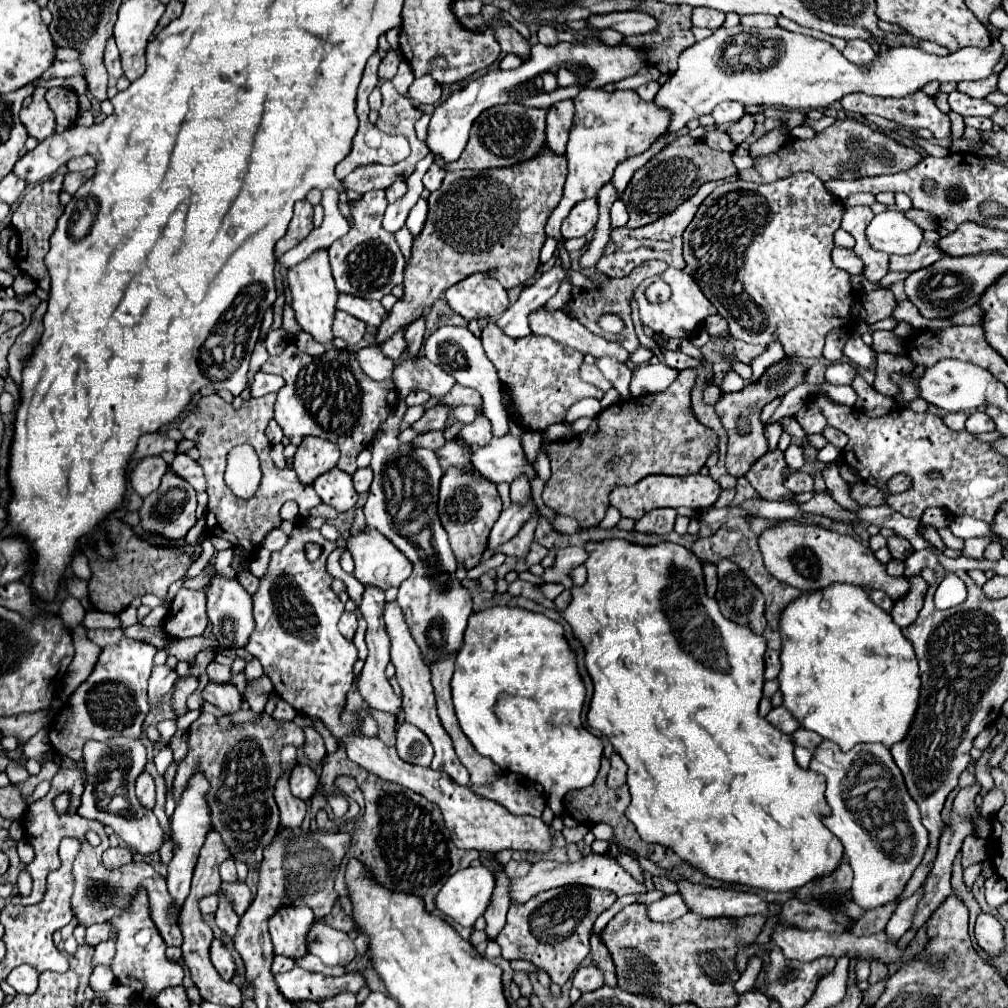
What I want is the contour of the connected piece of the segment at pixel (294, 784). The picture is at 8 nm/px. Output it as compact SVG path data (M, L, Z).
M299 764L293 768L291 774L291 792L301 800L311 800L319 788L319 776L313 772L311 766Z

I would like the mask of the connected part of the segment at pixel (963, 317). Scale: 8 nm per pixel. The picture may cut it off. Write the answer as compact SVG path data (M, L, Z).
M979 306L975 308L969 308L965 312L959 312L951 318L955 324L979 324L983 322L983 310L979 310Z

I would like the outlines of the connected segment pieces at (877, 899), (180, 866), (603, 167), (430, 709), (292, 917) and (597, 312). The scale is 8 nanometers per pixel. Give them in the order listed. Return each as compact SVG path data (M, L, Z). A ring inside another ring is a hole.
M821 742L817 754L831 756L829 762L811 760L811 770L823 774L827 780L825 798L831 808L831 816L823 822L839 836L845 846L845 856L855 872L851 898L863 910L875 910L889 902L895 902L915 868L921 864L927 850L929 834L921 824L919 808L907 794L901 770L893 762L889 750L881 744L859 744L849 752L841 752L833 742ZM861 766L867 766L869 778L875 778L875 790L849 790L847 782L853 778Z
M197 770L189 782L189 786L185 786L179 802L177 802L177 808L175 808L175 814L171 818L171 840L173 840L173 858L167 866L167 888L169 888L169 894L173 896L175 904L179 904L179 908L183 906L185 898L189 896L189 886L191 886L191 878L193 878L193 870L195 870L195 862L199 858L199 850L205 842L205 836L207 832L211 830L211 818L209 818L209 806L207 806L207 790L209 790L209 782L207 778L201 774L201 770Z
M587 88L587 90L581 90L573 102L575 102L575 124L571 128L567 154L565 154L567 166L569 166L565 194L561 202L557 204L557 208L551 212L545 226L545 234L557 240L559 258L569 258L569 252L563 248L561 224L571 212L571 208L581 200L597 196L599 188L611 180L615 166L631 156L639 156L645 150L649 150L649 146L661 134L665 134L671 120L669 110L663 110L661 106L655 106L653 102L641 100L635 90L605 92L605 90Z
M393 602L393 604L385 604L385 622L387 622L387 632L391 636L391 662L393 666L397 668L397 682L401 686L401 694L403 694L403 710L405 710L405 720L413 726L417 726L419 730L423 730L427 734L427 738L431 740L433 744L433 750L435 750L435 756L433 756L433 762L431 762L431 768L433 770L439 770L439 772L445 772L449 774L457 784L461 786L467 786L469 784L469 774L465 770L465 766L461 766L455 750L453 750L453 742L451 742L451 736L445 732L445 728L441 726L439 722L439 716L437 716L437 706L435 706L435 698L433 698L433 686L429 682L429 668L427 664L423 662L423 656L421 656L421 650L419 646L415 644L415 640L411 638L411 630L403 618L403 612L399 610L399 604Z
M307 906L281 908L269 920L269 932L275 946L275 954L287 958L301 958L307 954L307 934L315 922L313 912Z
M649 260L649 262L641 264L641 266L637 266L637 268L635 268L629 276L625 276L625 278L607 278L607 280L603 282L603 286L597 288L597 290L573 288L573 298L571 298L569 306L567 306L567 310L569 310L569 312L571 312L571 314L587 328L587 330L591 330L593 334L601 334L601 336L609 338L611 342L623 344L629 352L635 352L635 348L639 346L639 340L637 340L635 330L633 330L633 322L631 322L631 306L629 306L629 302L631 302L631 298L633 298L635 288L637 288L645 278L663 274L663 270L667 270L667 264L665 264L665 262L661 262L661 260ZM603 314L617 314L617 316L623 320L623 324L625 324L623 330L621 330L619 334L605 334L605 332L599 328L599 316L603 316Z

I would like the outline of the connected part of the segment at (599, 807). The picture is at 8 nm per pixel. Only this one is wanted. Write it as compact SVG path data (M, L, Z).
M603 760L601 770L599 770L599 776L595 778L595 782L593 782L591 786L581 788L581 790L571 790L571 792L565 796L565 810L567 810L567 814L569 814L571 818L575 818L579 824L585 824L585 826L593 826L593 824L599 824L599 822L609 824L609 826L615 830L615 836L617 836L617 840L619 840L623 846L627 846L627 848L631 848L633 852L637 852L639 856L643 856L643 858L647 858L647 860L659 864L659 862L663 860L663 856L665 856L665 848L659 846L659 844L647 844L647 842L643 842L643 840L639 838L635 826L625 818L625 808L629 806L629 800L631 800L629 788L623 784L623 786L611 790L611 788L607 786L607 770L609 770L609 760Z

